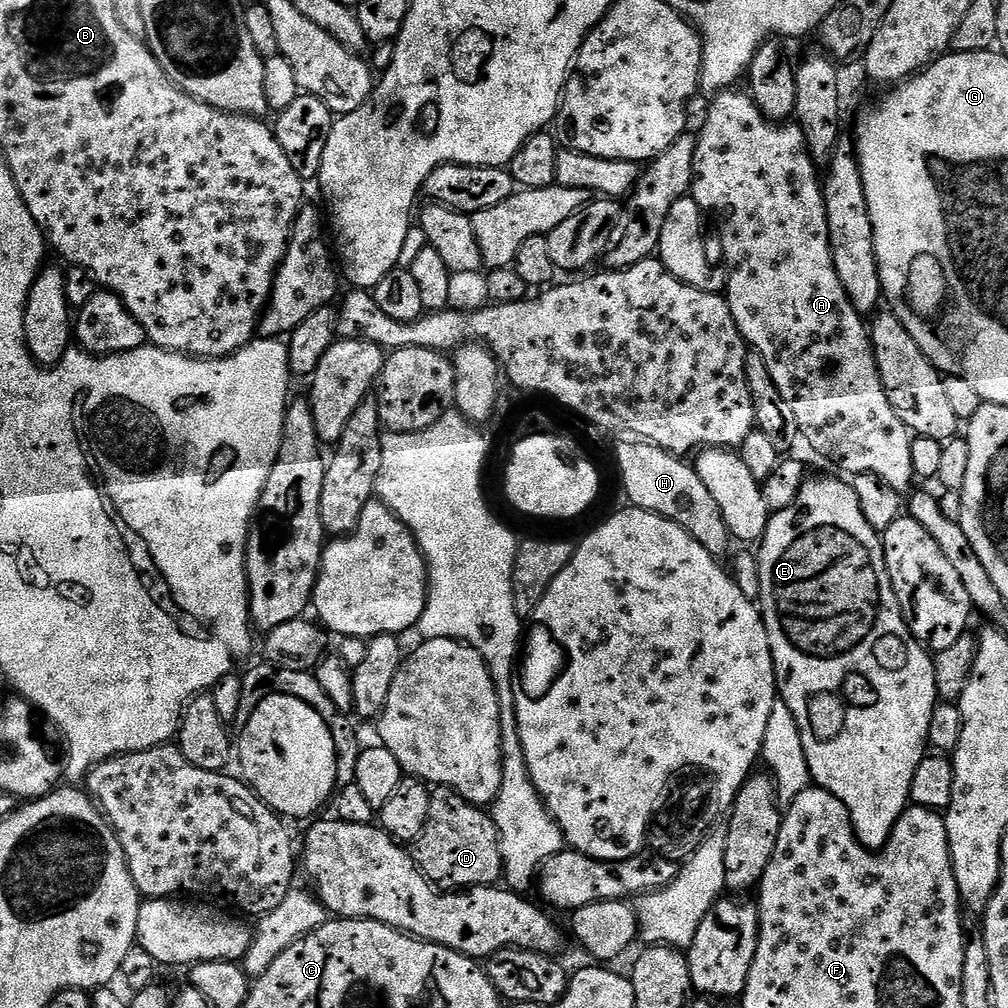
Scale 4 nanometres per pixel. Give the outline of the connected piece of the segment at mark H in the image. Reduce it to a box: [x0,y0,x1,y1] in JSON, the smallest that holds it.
[620,445,730,557]

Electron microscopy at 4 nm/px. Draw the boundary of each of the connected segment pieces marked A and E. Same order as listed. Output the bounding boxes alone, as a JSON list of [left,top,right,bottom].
[[692,90,917,494],[758,476,938,850]]

